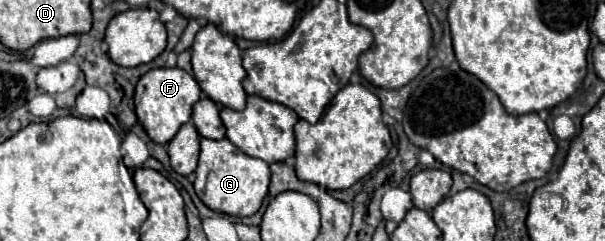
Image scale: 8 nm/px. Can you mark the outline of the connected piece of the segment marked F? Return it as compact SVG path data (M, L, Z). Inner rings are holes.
M154 68L146 72L136 84L136 94L134 94L136 116L144 126L146 134L156 144L166 144L176 136L180 126L190 120L192 106L200 100L201 93L202 90L194 80L194 76L190 76L182 68Z

